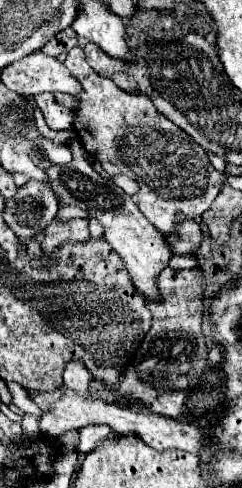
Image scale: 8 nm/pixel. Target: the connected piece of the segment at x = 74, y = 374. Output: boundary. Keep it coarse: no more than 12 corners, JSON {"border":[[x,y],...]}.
{"border":[[69,361],[63,373],[65,387],[83,399],[89,391],[91,375],[81,361]]}

